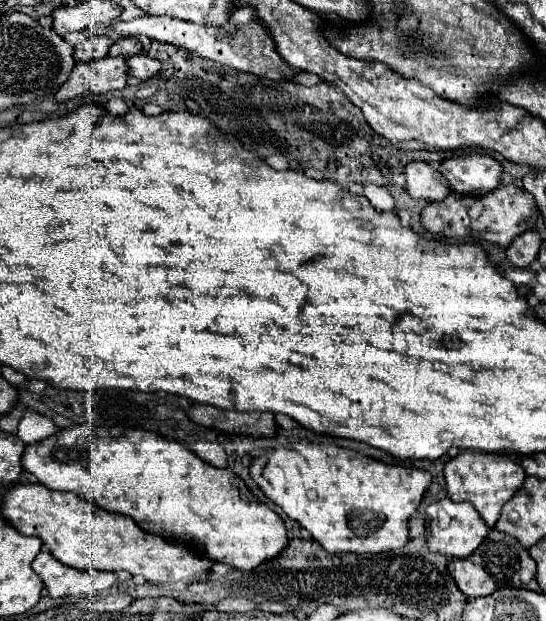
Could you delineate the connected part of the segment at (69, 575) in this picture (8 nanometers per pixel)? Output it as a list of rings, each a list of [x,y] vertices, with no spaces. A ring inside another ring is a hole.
[[[40,551],[38,557],[32,561],[32,569],[40,575],[44,589],[52,599],[70,597],[70,595],[88,595],[110,589],[116,583],[116,573],[106,573],[106,581],[102,573],[78,571],[58,563],[50,551]]]

